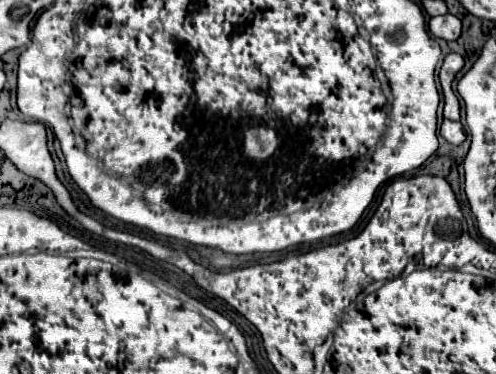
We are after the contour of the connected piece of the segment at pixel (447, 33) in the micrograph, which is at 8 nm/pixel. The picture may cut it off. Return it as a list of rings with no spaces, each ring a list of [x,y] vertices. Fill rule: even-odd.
[[[443,14],[443,16],[435,16],[429,20],[427,24],[429,32],[435,38],[443,38],[443,40],[457,40],[461,34],[461,20],[453,14]]]

